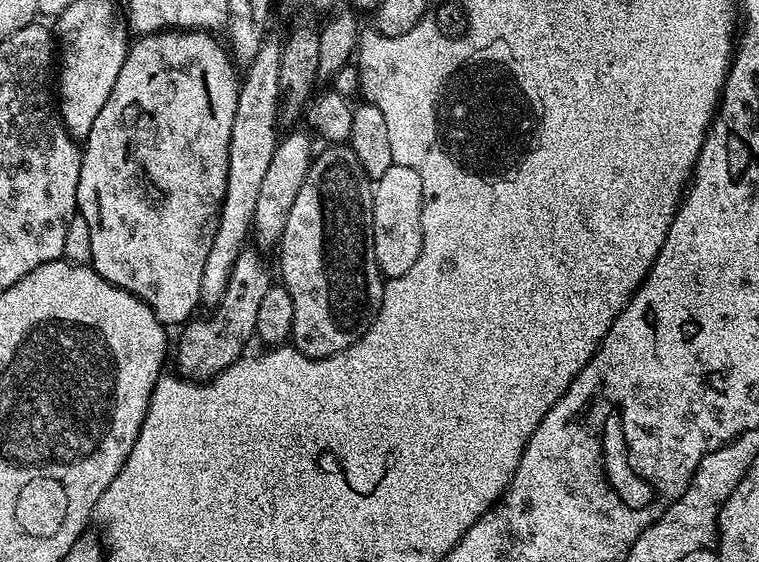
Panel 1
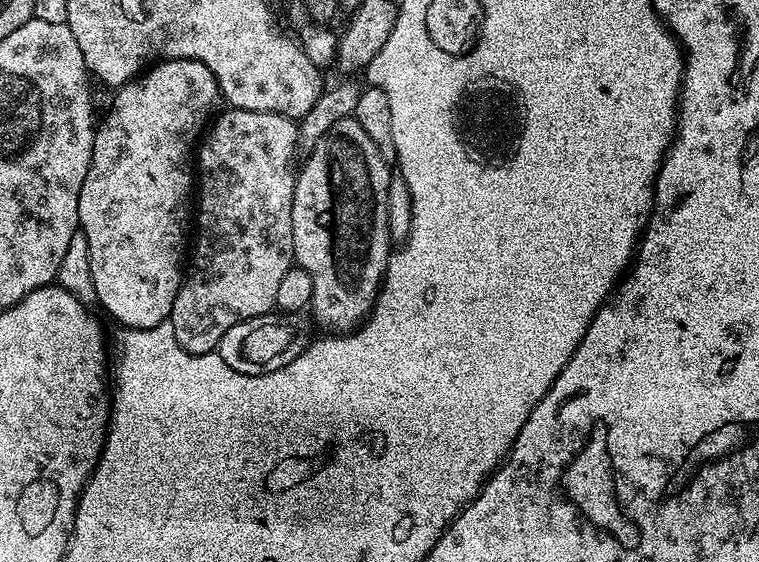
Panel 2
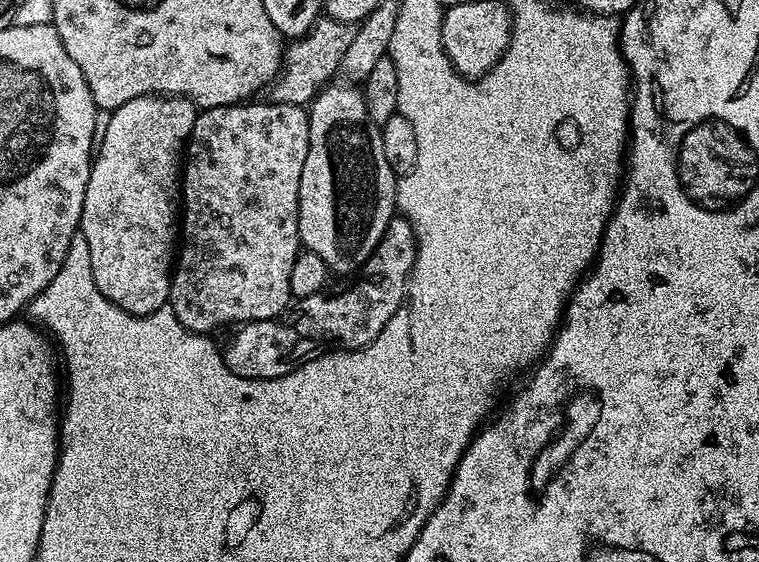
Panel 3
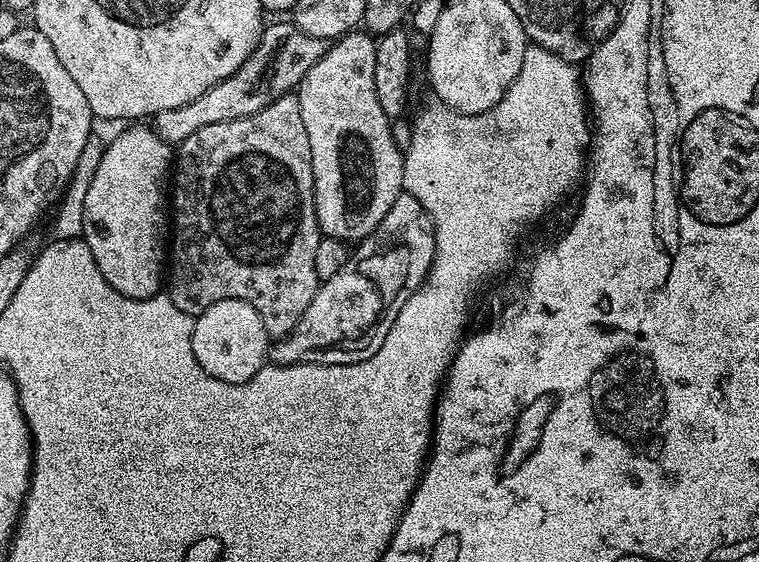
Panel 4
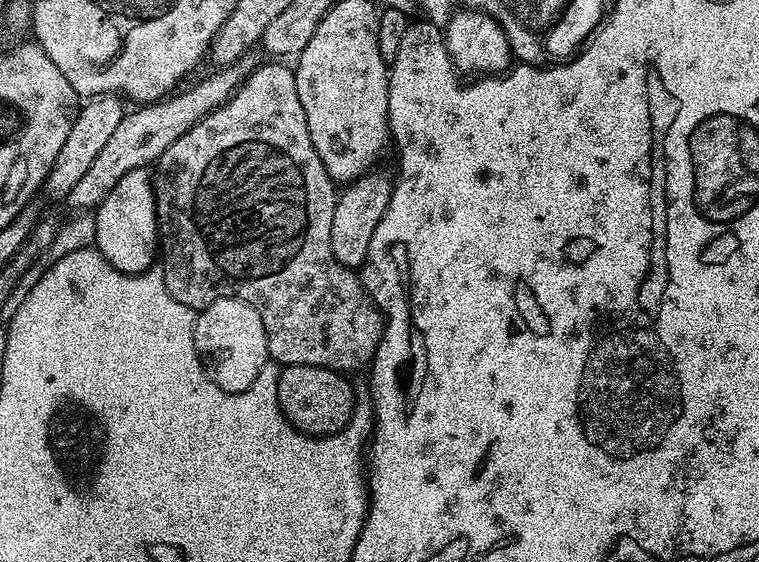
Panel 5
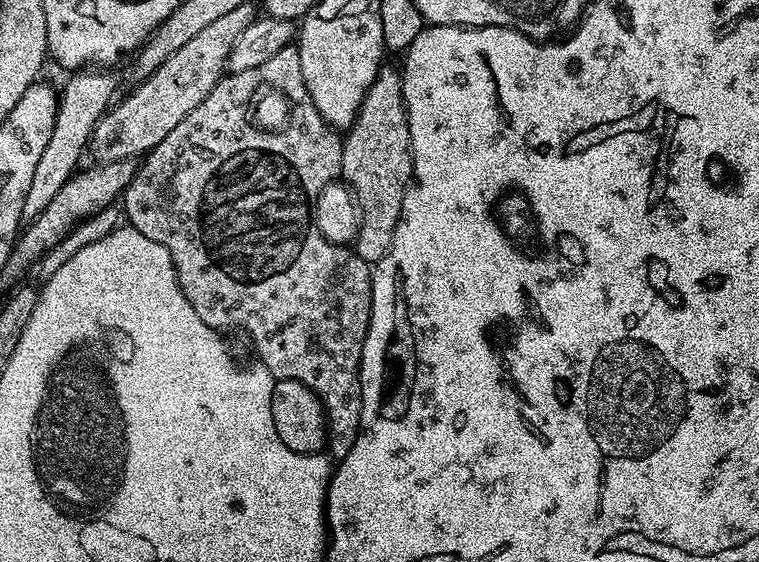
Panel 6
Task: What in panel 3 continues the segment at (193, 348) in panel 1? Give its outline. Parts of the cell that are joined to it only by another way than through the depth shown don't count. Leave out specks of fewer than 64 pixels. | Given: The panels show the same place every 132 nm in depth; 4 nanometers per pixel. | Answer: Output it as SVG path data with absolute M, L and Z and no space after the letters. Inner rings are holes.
M256 102L203 109L197 115L194 130L188 135L186 155L182 160L182 243L174 260L168 304L178 322L182 322L182 326L191 332L212 334L215 333L215 328L220 328L223 324L239 326L249 320L275 320L285 311L283 308L294 300L290 290L290 270L294 267L294 258L302 250L298 234L298 194L302 182L302 166L306 166L306 150L310 146L308 108L298 104L252 103Z

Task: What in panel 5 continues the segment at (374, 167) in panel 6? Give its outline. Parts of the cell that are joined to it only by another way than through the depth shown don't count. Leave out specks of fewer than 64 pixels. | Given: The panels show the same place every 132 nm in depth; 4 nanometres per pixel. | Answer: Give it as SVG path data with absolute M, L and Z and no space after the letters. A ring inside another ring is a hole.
M373 170L353 180L337 195L334 222L330 226L330 248L342 266L353 270L365 267L370 240L374 238L374 230L378 230L378 222L382 222L382 214L386 214L393 187L391 179L388 181L380 170Z

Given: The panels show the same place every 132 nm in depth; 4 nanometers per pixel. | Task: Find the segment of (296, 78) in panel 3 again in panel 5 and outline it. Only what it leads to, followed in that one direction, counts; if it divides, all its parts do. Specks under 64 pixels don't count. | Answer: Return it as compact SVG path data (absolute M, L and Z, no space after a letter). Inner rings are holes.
M251 55L241 56L234 63L219 67L216 73L185 92L177 91L162 100L133 107L133 112L132 109L125 111L122 122L118 122L114 134L106 141L105 148L98 150L98 155L87 168L86 175L76 183L74 190L70 190L66 204L76 208L72 210L94 210L104 201L106 194L110 194L110 190L118 186L118 178L122 178L122 174L135 168L155 165L161 154L170 146L174 146L174 142L178 142L178 138L182 138L182 134L186 134L190 126L202 122L206 114L221 108L240 89L244 79L254 69L252 59Z

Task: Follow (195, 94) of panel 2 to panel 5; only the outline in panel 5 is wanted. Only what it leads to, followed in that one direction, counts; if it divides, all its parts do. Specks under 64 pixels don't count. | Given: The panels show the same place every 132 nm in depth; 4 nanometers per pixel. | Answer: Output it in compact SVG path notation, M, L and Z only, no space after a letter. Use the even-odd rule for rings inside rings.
M135 168L122 178L118 186L106 194L106 198L94 209L96 239L94 247L114 266L131 276L153 267L158 256L158 229L156 227L156 190L154 176L148 168Z

